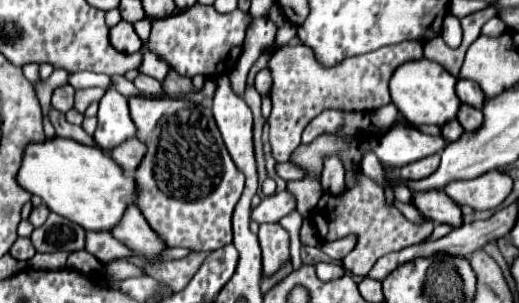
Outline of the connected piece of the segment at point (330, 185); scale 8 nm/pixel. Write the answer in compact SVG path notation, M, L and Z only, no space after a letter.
M326 159L324 191L330 195L340 195L344 191L344 171L340 159Z

